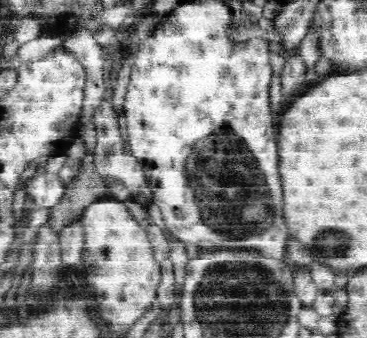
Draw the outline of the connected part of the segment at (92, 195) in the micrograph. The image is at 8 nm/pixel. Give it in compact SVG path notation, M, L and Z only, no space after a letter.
M92 153L84 156L81 161L82 174L70 182L69 188L65 190L66 196L55 207L49 208L50 218L46 224L54 234L60 234L62 228L79 222L88 204L107 195L104 178L95 171L92 156Z

